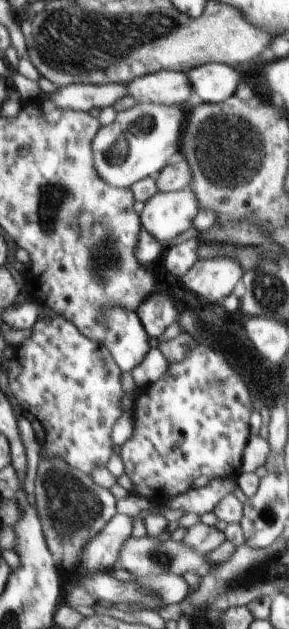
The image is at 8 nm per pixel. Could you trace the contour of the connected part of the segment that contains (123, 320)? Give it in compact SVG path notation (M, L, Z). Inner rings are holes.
M121 307L106 311L106 325L108 329L102 344L110 350L122 372L131 372L151 350L150 336L138 314Z

